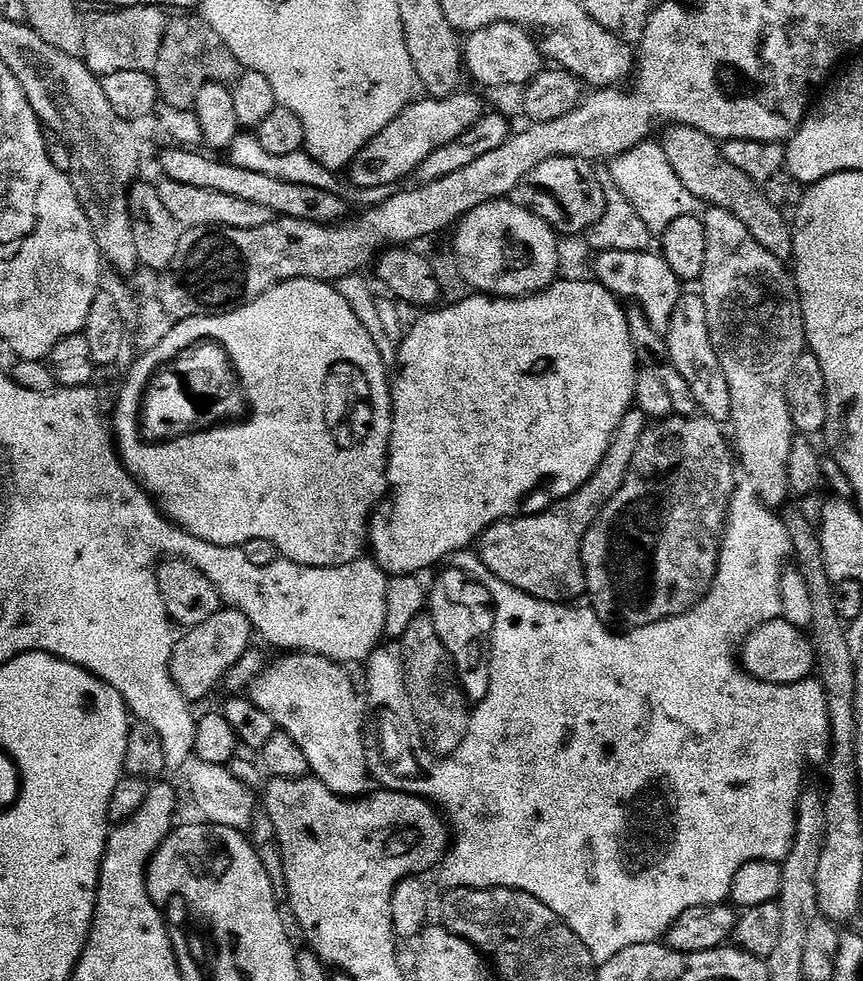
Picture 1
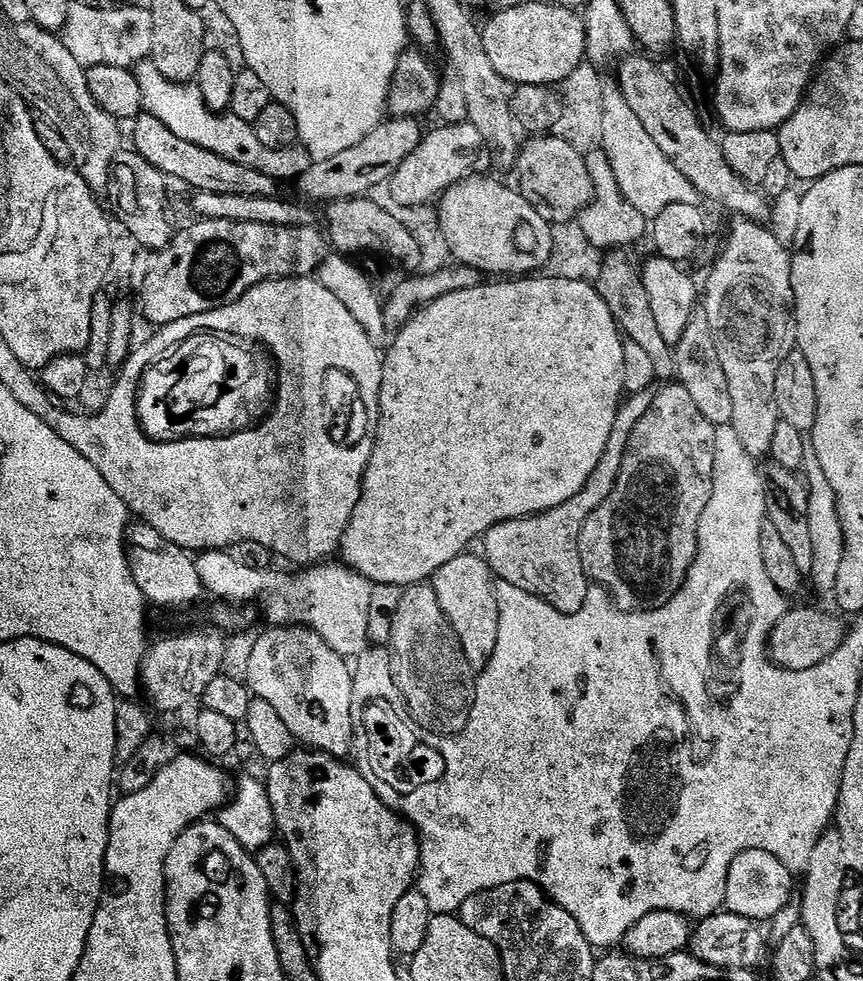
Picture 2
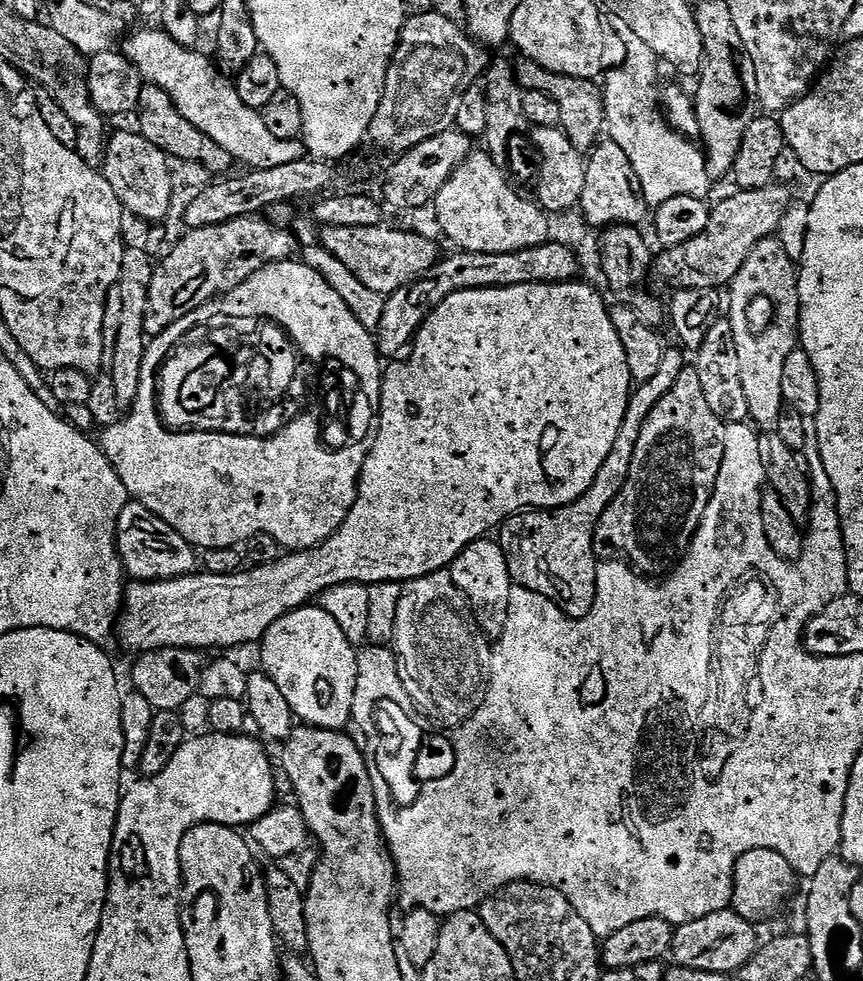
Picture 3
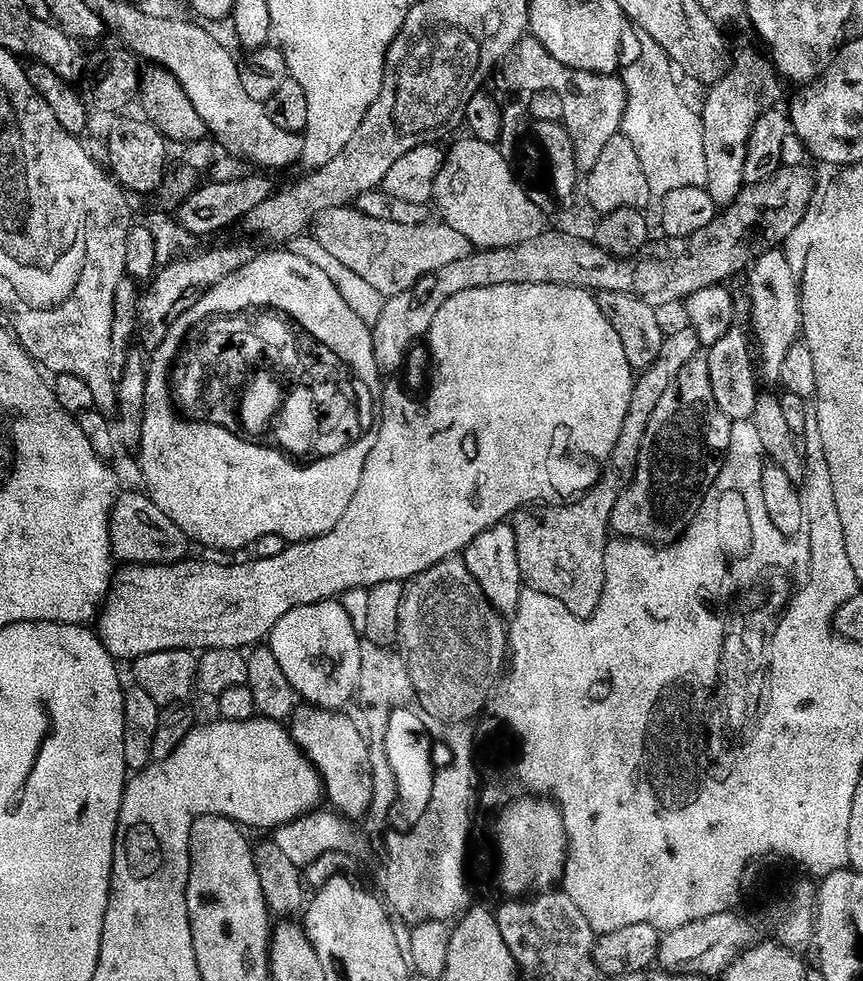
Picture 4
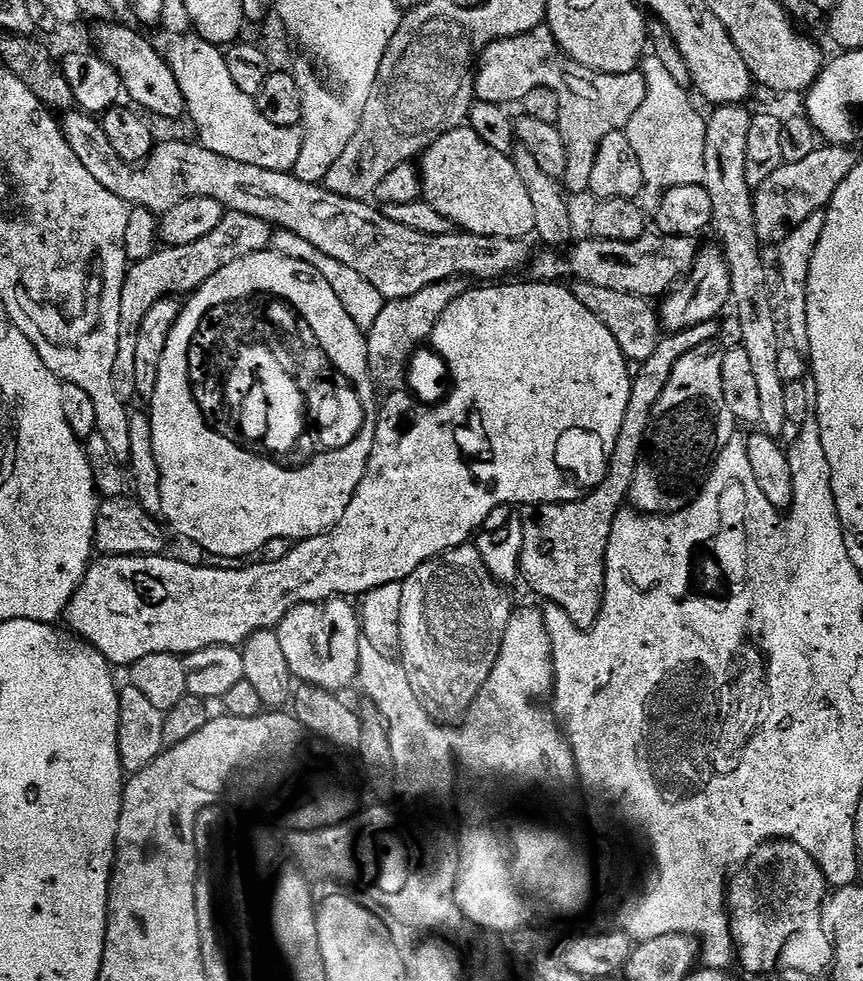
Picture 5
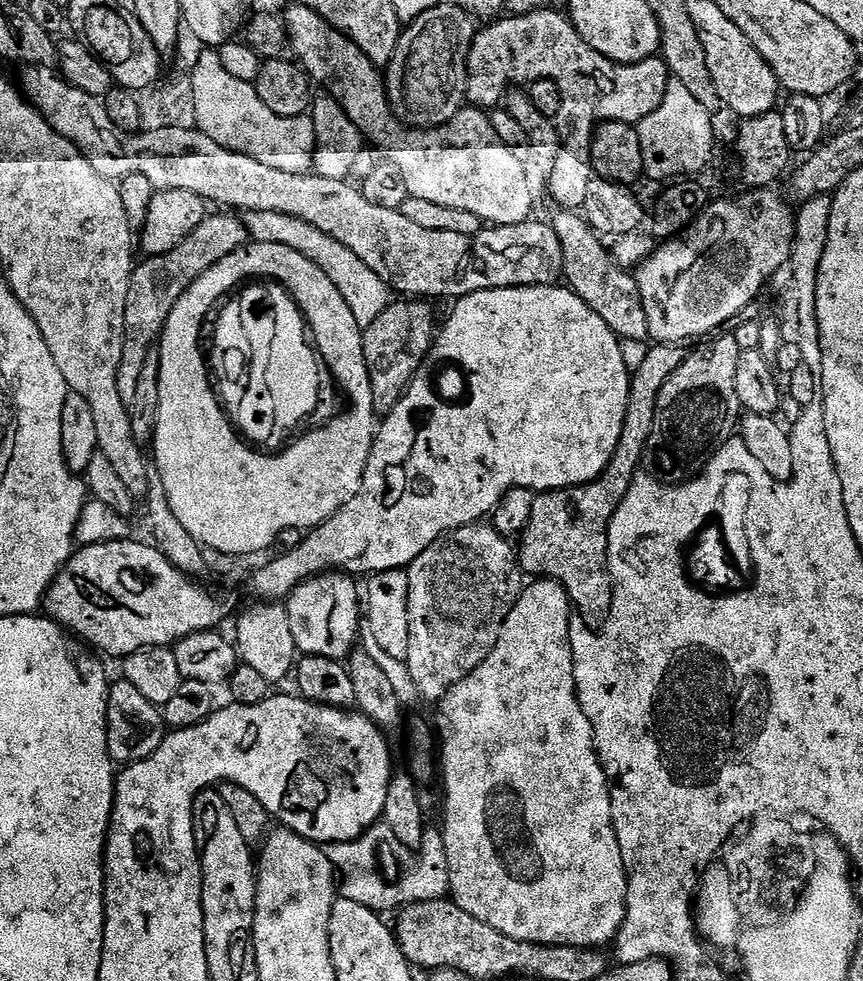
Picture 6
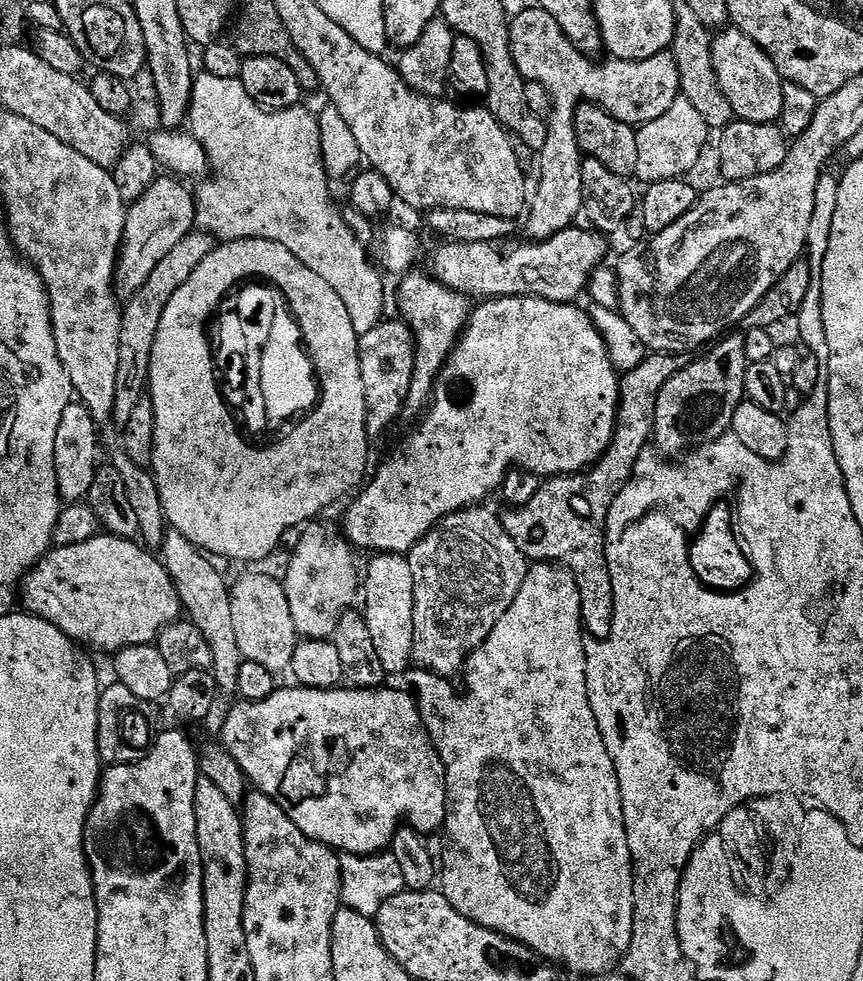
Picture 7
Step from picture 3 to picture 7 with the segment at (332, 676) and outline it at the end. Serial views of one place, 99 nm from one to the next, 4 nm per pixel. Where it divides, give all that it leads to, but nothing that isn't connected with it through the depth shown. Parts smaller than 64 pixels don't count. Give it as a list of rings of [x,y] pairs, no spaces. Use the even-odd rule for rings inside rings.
[[[309,523],[299,533],[300,541],[288,560],[288,577],[283,577],[282,583],[297,633],[310,640],[332,640],[345,614],[357,607],[362,572],[356,569],[357,553],[343,531],[337,525],[335,528],[332,524],[320,523]]]

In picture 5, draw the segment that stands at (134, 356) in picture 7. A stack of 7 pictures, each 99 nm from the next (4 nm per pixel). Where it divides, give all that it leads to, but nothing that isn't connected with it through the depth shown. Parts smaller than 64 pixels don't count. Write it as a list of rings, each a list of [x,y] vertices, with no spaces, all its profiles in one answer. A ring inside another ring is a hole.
[[[225,211],[222,222],[218,222],[218,226],[214,226],[206,238],[198,238],[198,242],[190,242],[190,246],[161,247],[152,252],[150,258],[137,260],[129,267],[122,286],[118,358],[114,358],[114,390],[118,390],[118,398],[125,402],[137,399],[134,354],[138,343],[138,326],[142,326],[142,318],[150,314],[150,306],[159,300],[179,297],[179,292],[191,294],[214,274],[218,274],[222,266],[230,266],[230,262],[238,262],[238,258],[265,251],[272,243],[273,231],[273,225],[262,218],[254,218],[254,214]]]

